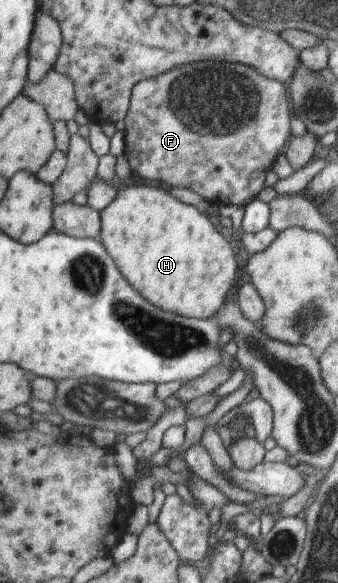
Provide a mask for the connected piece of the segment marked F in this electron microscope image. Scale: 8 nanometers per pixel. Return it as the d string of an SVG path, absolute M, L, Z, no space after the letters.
M193 62L136 85L125 119L124 155L133 177L142 182L161 181L162 186L167 183L167 187L187 187L217 206L230 205L229 201L251 201L263 187L263 177L271 161L289 137L289 116L285 87L280 81L271 81L255 68L237 62Z

